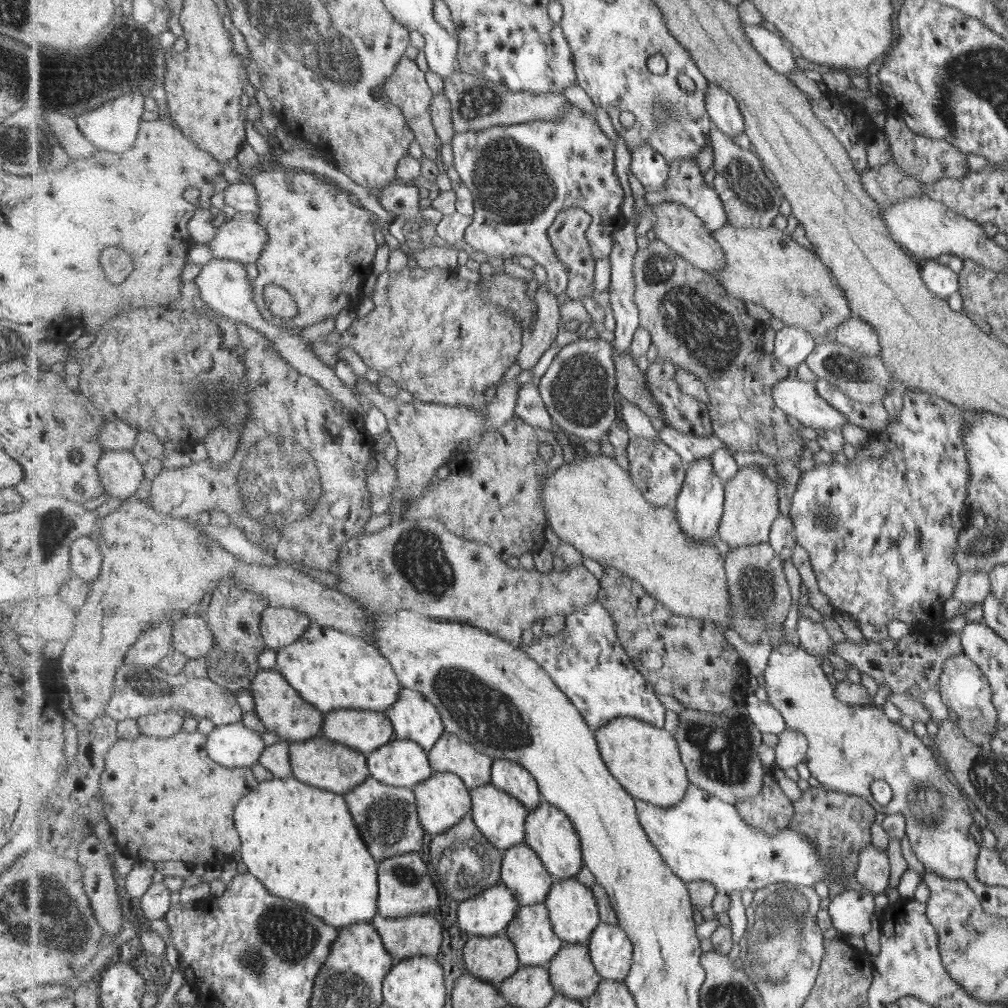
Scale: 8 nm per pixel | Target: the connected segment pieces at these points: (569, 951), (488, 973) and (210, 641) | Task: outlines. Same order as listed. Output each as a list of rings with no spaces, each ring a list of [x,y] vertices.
[[[587,943],[565,944],[549,966],[556,994],[586,1002],[602,981]]]
[[[505,933],[470,937],[463,948],[463,959],[469,974],[492,984],[513,976],[522,965],[516,945]]]
[[[191,615],[176,620],[172,646],[185,656],[190,659],[208,658],[215,644],[213,631],[203,618]]]

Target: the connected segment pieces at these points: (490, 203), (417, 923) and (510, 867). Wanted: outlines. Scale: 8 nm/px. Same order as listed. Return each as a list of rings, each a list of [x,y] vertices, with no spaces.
[[[569,104],[567,114],[555,121],[533,120],[515,126],[498,125],[479,132],[457,134],[451,144],[453,164],[460,173],[462,182],[472,190],[473,206],[476,206],[473,222],[465,231],[463,240],[487,257],[527,255],[533,258],[546,270],[549,291],[558,296],[566,292],[569,275],[561,259],[557,257],[548,233],[557,215],[565,209],[577,206],[592,216],[586,237],[595,261],[610,256],[614,247],[612,233],[623,228],[629,221],[623,214],[625,188],[621,186],[615,170],[615,144],[599,128],[594,115]]]
[[[432,914],[403,918],[378,915],[372,922],[396,962],[417,955],[435,957],[441,950],[441,924]]]
[[[525,842],[513,845],[501,859],[501,882],[513,890],[519,905],[544,903],[555,879],[537,852]]]

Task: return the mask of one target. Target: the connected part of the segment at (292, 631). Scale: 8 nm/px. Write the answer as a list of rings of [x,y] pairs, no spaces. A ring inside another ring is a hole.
[[[270,607],[263,612],[261,630],[266,646],[277,652],[279,647],[295,643],[312,623],[305,612]]]

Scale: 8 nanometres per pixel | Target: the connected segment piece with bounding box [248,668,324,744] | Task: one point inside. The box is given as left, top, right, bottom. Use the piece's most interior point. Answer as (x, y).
(280, 708)

